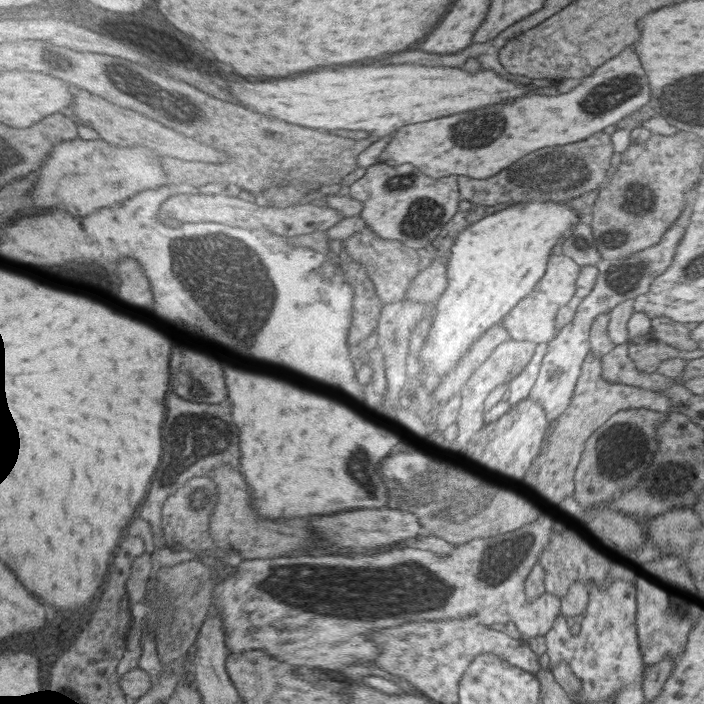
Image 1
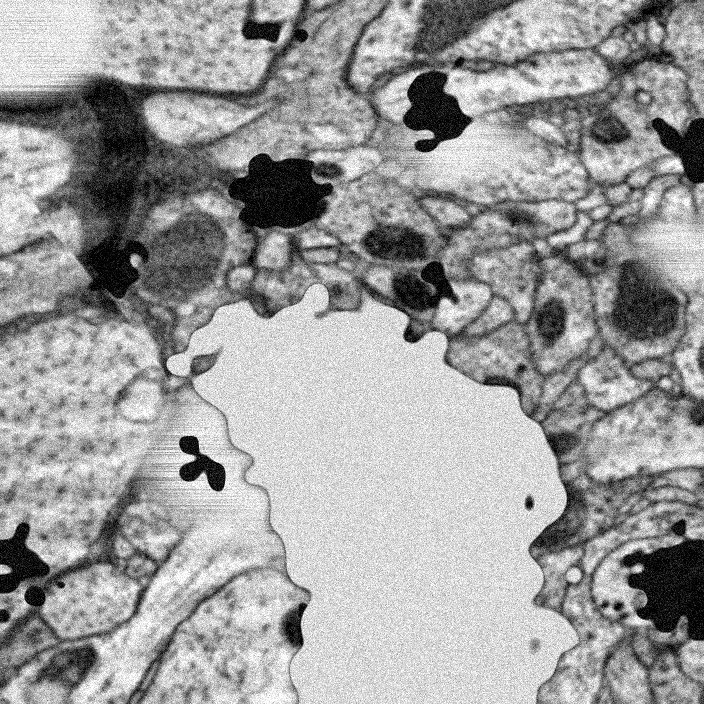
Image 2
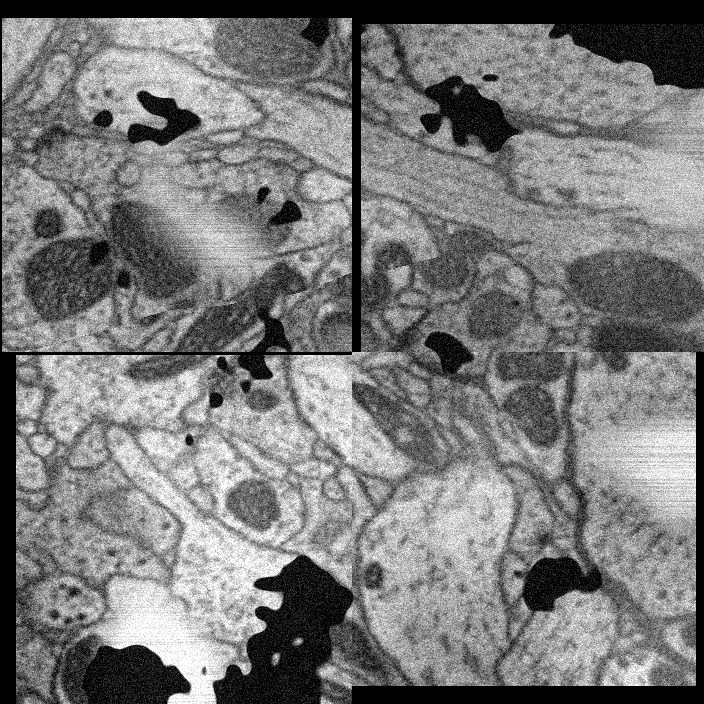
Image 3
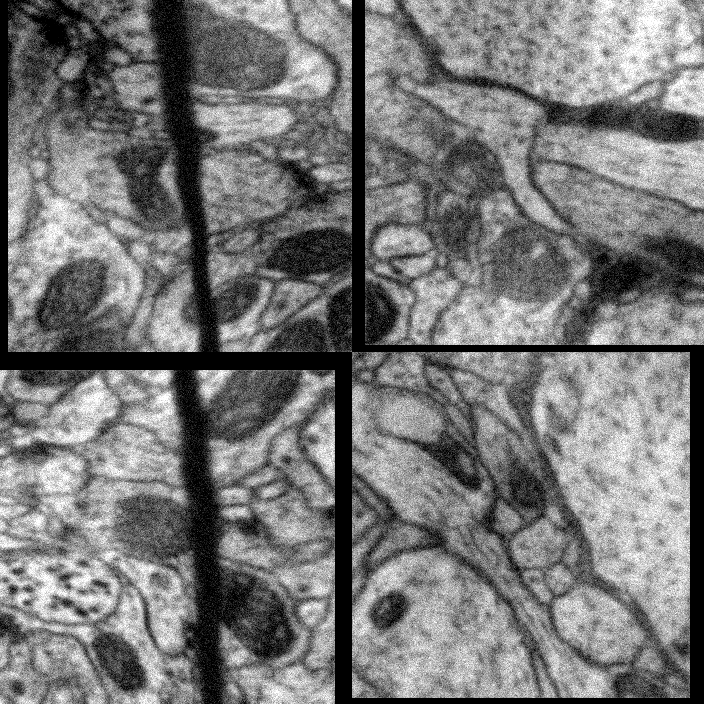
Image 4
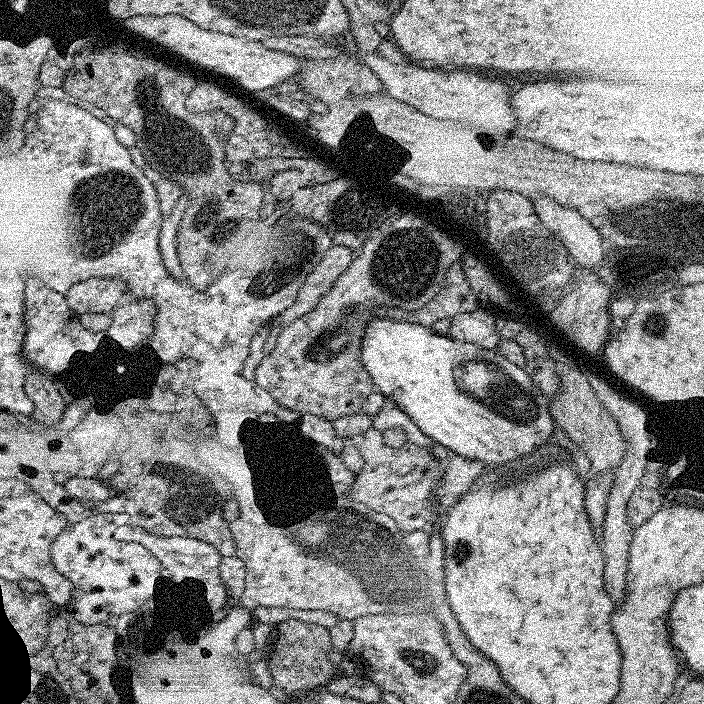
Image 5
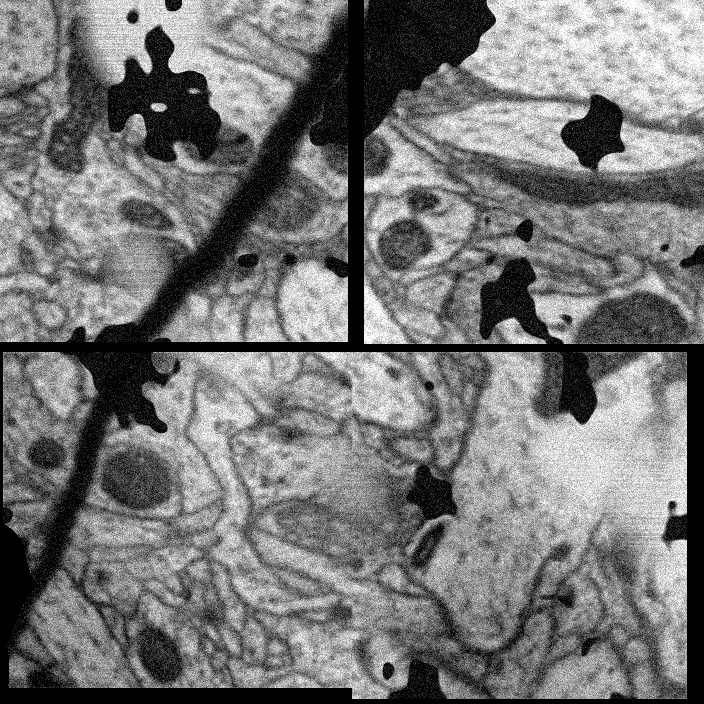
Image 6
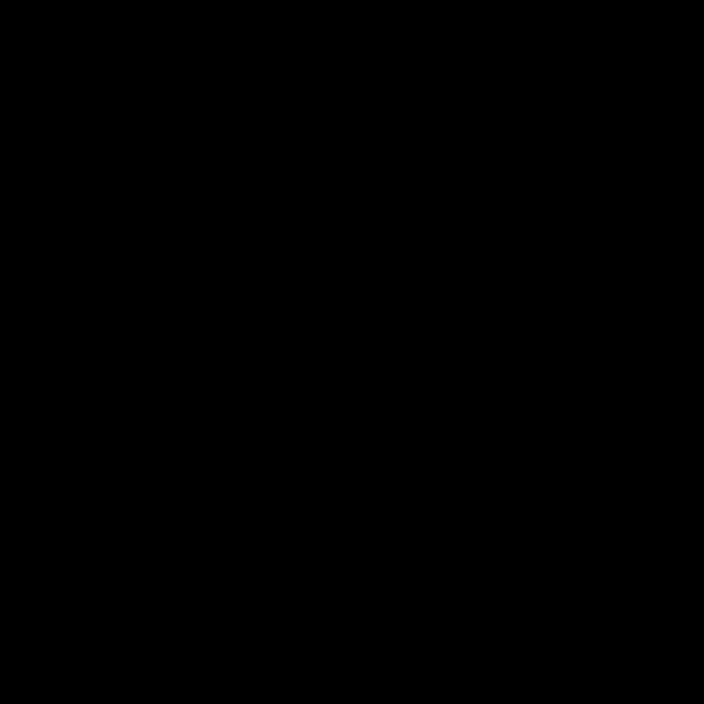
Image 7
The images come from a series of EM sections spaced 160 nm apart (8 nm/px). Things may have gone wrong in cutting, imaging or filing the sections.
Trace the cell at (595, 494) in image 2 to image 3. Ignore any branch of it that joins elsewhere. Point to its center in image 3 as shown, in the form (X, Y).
(80, 546)

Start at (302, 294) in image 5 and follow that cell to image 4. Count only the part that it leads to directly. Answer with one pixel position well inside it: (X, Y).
(288, 294)

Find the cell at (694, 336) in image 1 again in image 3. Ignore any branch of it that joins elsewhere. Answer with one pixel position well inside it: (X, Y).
(236, 592)

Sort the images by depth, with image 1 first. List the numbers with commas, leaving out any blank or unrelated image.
1, 6, 3, 5, 4, 2

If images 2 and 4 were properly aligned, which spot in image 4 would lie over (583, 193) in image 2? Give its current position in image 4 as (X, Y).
(165, 213)

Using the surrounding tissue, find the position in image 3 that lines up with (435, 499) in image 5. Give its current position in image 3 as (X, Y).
(355, 534)

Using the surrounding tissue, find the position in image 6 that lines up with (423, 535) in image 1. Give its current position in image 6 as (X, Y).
(368, 589)

